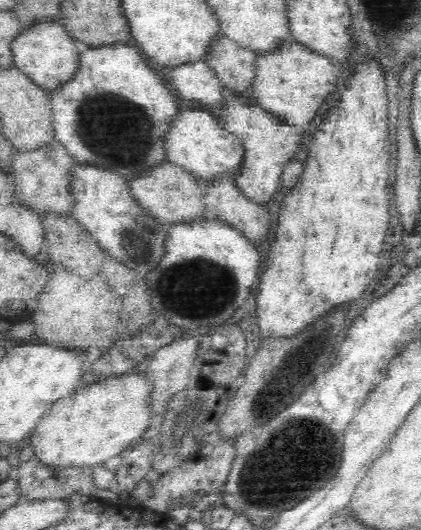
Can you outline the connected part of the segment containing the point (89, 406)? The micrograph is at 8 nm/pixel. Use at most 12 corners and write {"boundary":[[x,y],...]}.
{"boundary":[[145,371],[58,401],[26,440],[47,465],[91,469],[155,417]]}

